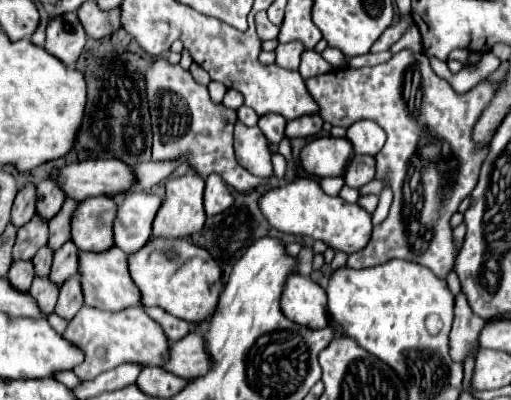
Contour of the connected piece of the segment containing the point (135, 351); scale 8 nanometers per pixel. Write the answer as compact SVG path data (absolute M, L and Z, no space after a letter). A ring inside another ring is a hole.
M83 306L69 322L67 330L63 332L63 338L69 338L69 342L81 346L85 354L81 366L73 368L79 380L93 380L97 374L111 370L123 362L161 366L169 358L169 342L161 326L157 326L157 322L153 322L141 306L131 306L119 312L105 312L91 306Z

